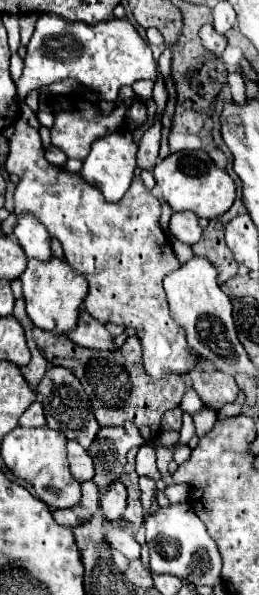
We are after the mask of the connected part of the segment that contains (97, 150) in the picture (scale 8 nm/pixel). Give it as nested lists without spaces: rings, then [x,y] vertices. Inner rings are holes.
[[[114,131],[114,133],[100,137],[92,143],[92,149],[90,149],[88,157],[84,159],[80,173],[90,185],[100,189],[100,193],[104,195],[104,199],[108,203],[118,203],[134,179],[136,151],[138,151],[138,145],[134,143],[130,131]]]

